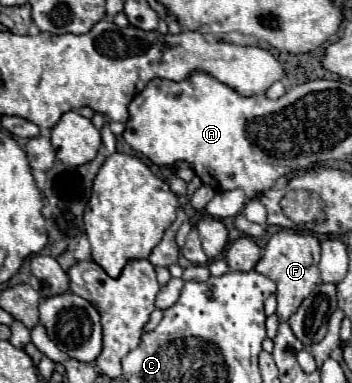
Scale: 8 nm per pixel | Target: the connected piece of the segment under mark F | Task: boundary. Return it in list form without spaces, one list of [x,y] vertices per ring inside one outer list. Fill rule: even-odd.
[[[280,230],[268,240],[262,252],[262,258],[254,270],[276,282],[276,288],[278,288],[276,290],[276,300],[278,300],[276,316],[280,322],[286,322],[298,310],[302,300],[312,292],[312,288],[316,288],[316,284],[320,282],[318,260],[320,260],[320,242],[312,234]]]

